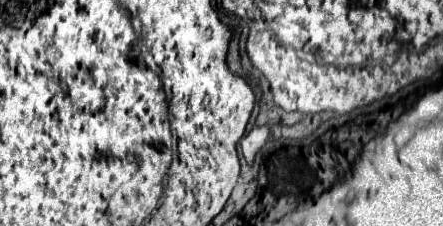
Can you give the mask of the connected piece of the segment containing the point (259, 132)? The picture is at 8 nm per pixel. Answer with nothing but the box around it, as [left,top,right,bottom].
[241,127,269,163]

